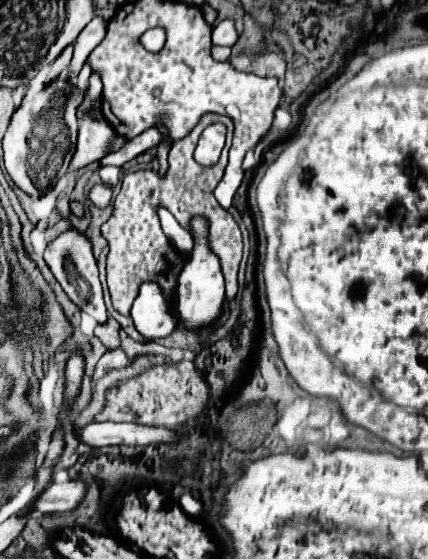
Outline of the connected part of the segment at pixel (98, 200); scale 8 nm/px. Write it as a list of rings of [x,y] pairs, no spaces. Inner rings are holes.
[[[95,185],[91,191],[89,191],[89,199],[97,205],[97,207],[107,207],[109,201],[111,201],[111,189],[107,185]]]

